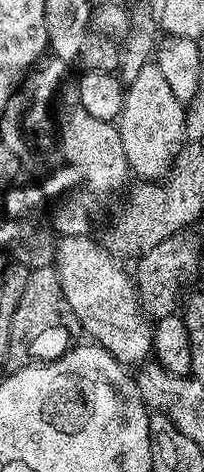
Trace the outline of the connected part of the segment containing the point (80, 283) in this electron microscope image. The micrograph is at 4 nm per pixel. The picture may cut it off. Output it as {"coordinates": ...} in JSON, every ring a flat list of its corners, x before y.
{"coordinates":[[61,237,57,239,57,257,55,266,59,273,59,283,63,285,63,295,67,297,67,305,71,305,71,313,75,313,78,328,90,335,96,346,107,349,120,363,140,365,154,354,153,331,154,320,141,307,140,293,132,274,129,275,120,267,118,256,108,246,99,244,93,237]]}

